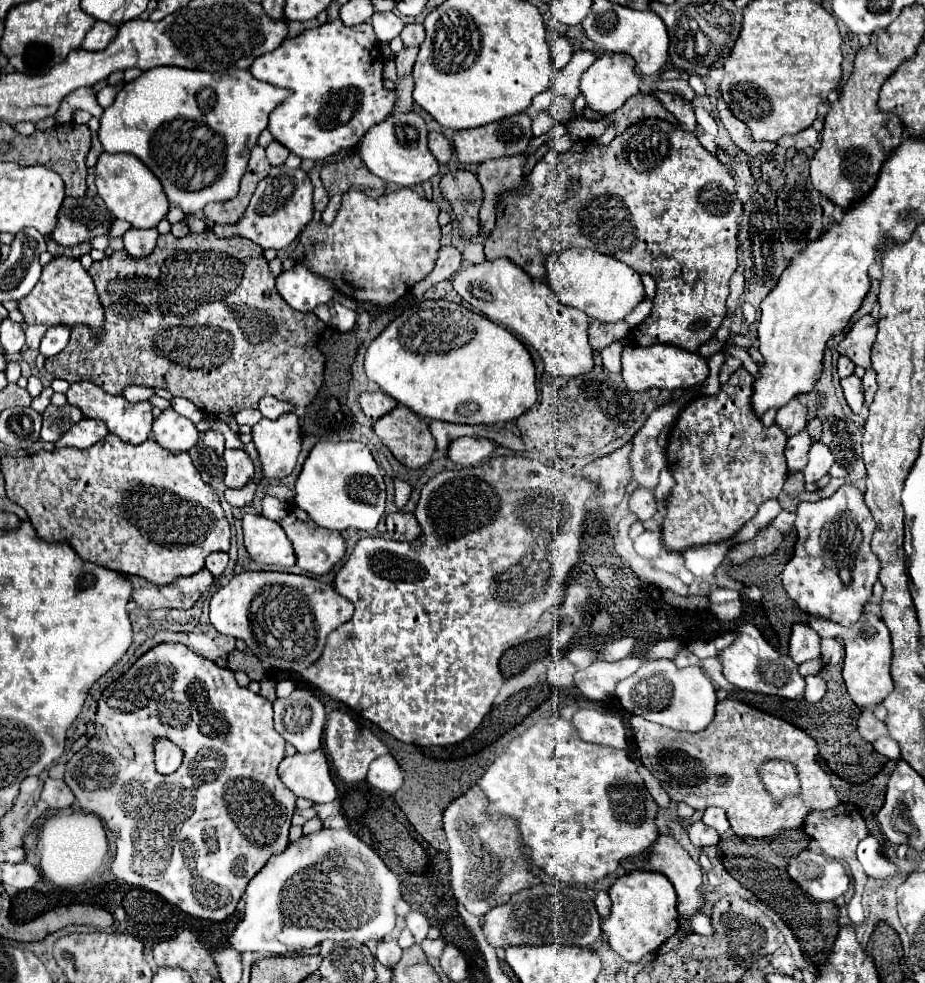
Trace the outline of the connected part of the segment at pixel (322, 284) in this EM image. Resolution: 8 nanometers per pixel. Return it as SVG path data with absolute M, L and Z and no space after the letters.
M295 264L293 268L277 276L277 292L299 312L311 312L317 304L331 302L335 286L331 280L311 272L305 264Z

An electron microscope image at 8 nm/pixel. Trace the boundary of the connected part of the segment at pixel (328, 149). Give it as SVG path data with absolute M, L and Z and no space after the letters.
M337 18L333 22L325 22L323 26L305 30L291 40L285 40L283 46L277 46L273 52L265 52L251 64L251 74L255 78L293 90L293 94L269 114L269 132L277 142L287 146L289 152L309 160L321 160L339 152L341 148L357 146L363 130L383 122L397 104L395 90L387 90L383 86L383 64L385 60L381 56L379 42L367 22L345 26L341 18Z

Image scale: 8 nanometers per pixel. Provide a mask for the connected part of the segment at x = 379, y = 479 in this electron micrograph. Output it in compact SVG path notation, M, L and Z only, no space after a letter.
M317 442L295 482L295 492L293 502L301 506L317 526L329 530L373 530L385 510L383 474L371 450L361 442Z

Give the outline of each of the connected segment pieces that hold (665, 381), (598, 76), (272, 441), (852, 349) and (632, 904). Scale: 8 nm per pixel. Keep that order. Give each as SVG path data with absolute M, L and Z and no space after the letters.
M627 344L623 348L621 376L623 376L625 386L633 392L645 392L649 388L679 390L679 388L689 388L689 386L705 382L705 378L709 376L709 366L703 356L687 352L687 350L671 346L671 344L655 344L649 348L643 348L639 344Z
M603 54L585 70L585 74L581 78L581 92L583 92L589 108L593 108L601 114L611 114L613 110L621 108L627 98L631 98L639 92L639 82L641 82L641 76L637 74L637 66L631 56Z
M287 412L277 420L261 418L261 422L253 426L253 444L263 464L263 478L281 480L289 476L301 452L301 426L297 414Z
M863 316L849 328L845 338L839 342L837 350L839 354L851 358L855 366L869 370L873 366L871 348L875 344L875 338L877 338L877 322L871 316Z
M629 872L615 880L609 890L611 896L611 916L603 920L603 934L609 946L627 962L639 962L645 956L653 956L659 948L679 930L677 898L675 888L663 874L651 872Z

